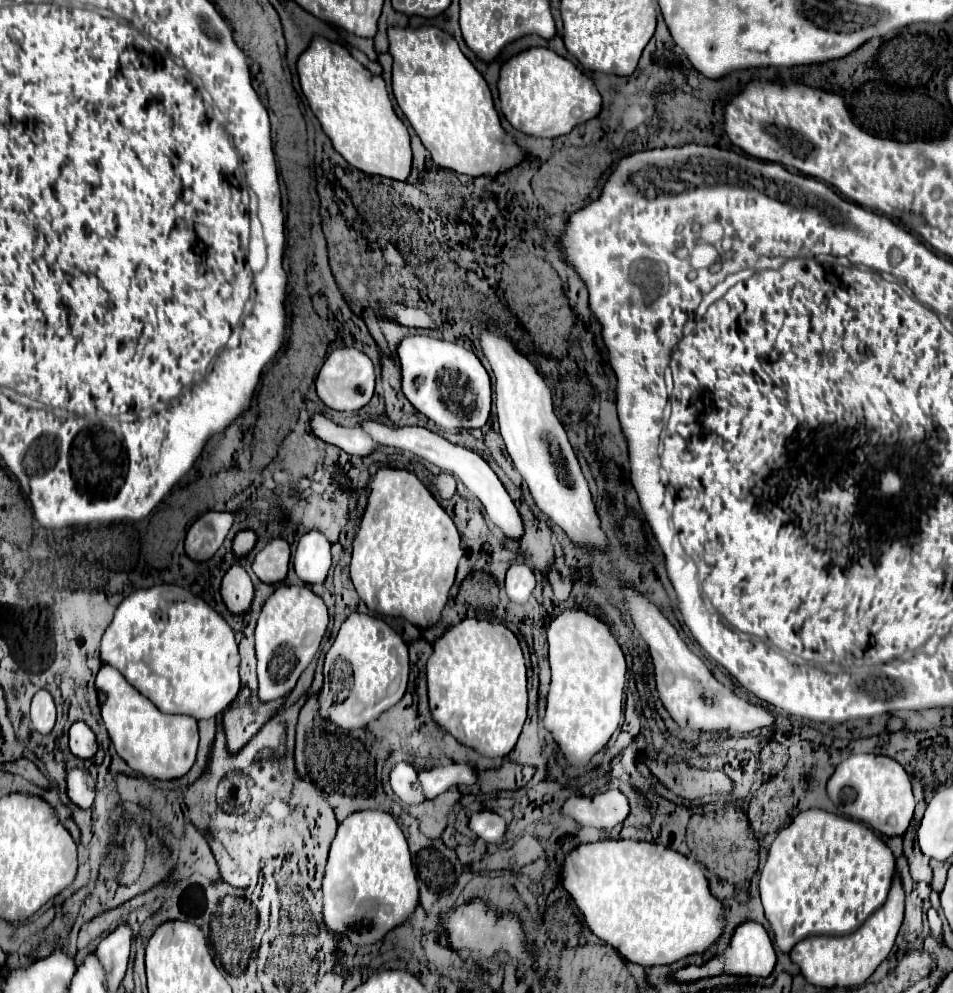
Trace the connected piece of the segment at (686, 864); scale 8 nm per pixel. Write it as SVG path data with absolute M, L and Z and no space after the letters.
M598 840L580 844L564 858L560 884L572 896L588 930L610 944L622 958L644 968L668 966L684 956L700 954L722 934L722 904L710 894L706 876L692 860L662 844L638 840Z

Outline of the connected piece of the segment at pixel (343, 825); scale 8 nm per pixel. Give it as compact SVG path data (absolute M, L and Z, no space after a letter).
M362 810L340 822L322 880L322 916L328 932L364 948L404 924L418 902L416 870L396 820L388 812Z

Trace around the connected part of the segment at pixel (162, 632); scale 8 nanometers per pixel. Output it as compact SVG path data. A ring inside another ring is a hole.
M156 584L126 596L114 612L100 642L100 660L116 668L140 694L150 698L160 712L186 714L194 720L218 716L240 692L238 644L226 620L202 598L174 584Z

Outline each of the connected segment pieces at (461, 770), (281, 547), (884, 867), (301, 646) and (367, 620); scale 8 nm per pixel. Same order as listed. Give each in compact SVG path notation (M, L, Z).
M468 762L438 766L432 770L426 770L426 768L418 770L418 784L420 784L426 800L436 798L438 794L446 792L450 786L458 786L458 784L472 786L476 782L478 782L478 772Z
M270 540L260 552L252 556L254 574L266 584L278 584L286 578L290 562L290 546L286 540Z
M818 808L800 812L790 826L778 832L760 874L760 898L766 910L766 920L774 932L776 946L788 954L792 946L806 936L840 936L854 932L872 912L884 906L894 878L894 868L896 860L890 848L868 826Z
M278 586L262 606L256 626L258 696L262 702L276 700L296 686L296 680L314 658L328 626L328 610L320 596L302 586Z
M360 612L350 614L324 660L320 716L330 718L344 730L364 728L404 696L408 670L408 646L382 618Z

